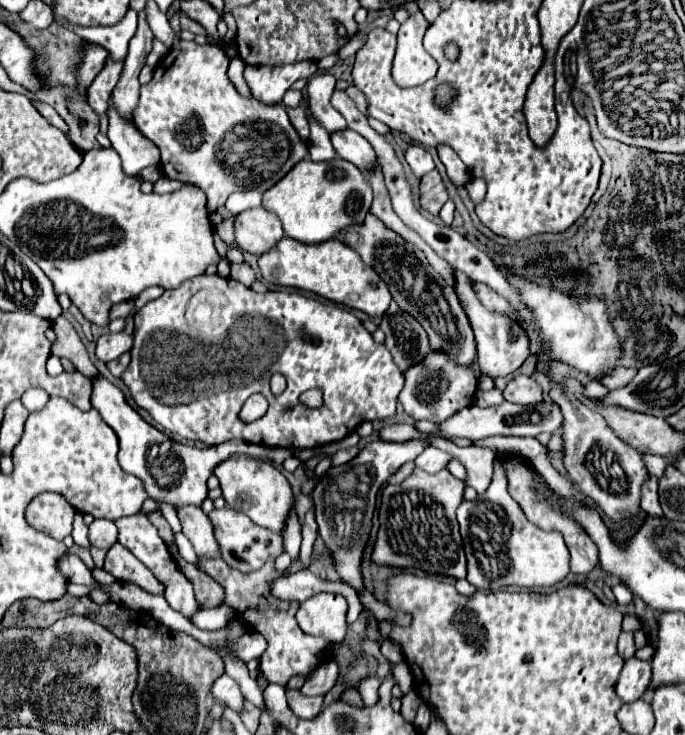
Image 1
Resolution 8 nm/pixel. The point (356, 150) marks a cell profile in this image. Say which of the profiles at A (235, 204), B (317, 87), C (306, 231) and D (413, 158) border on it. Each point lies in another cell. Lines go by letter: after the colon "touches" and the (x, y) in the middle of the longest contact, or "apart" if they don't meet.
A: apart
B: touches (338, 131)
C: touches (352, 164)
D: apart

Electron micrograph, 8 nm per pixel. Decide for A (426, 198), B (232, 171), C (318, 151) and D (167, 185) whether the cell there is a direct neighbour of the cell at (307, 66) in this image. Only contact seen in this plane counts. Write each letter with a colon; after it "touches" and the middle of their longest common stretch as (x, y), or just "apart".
A: apart
B: touches (262, 102)
C: apart
D: apart

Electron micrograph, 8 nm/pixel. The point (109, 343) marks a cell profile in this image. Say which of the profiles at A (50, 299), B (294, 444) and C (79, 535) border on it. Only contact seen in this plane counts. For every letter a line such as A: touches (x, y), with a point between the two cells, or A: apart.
A: apart
B: touches (132, 343)
C: apart

